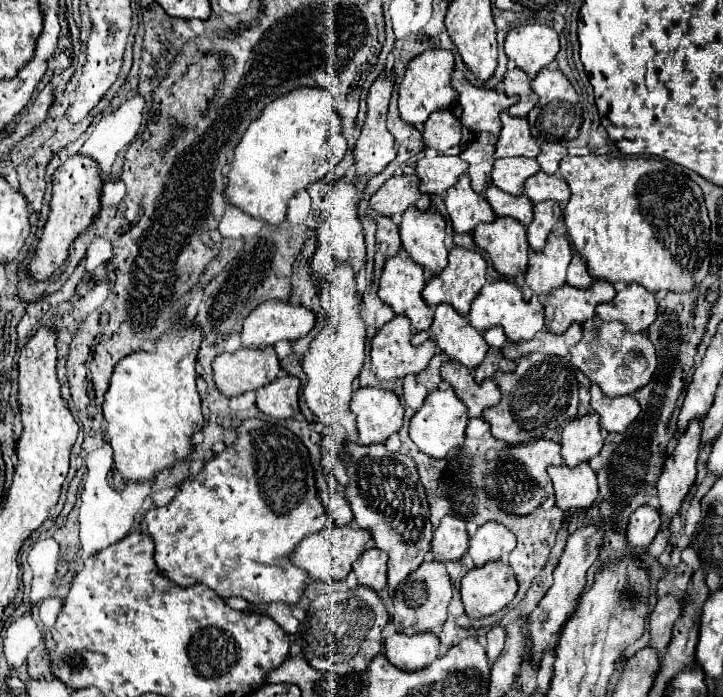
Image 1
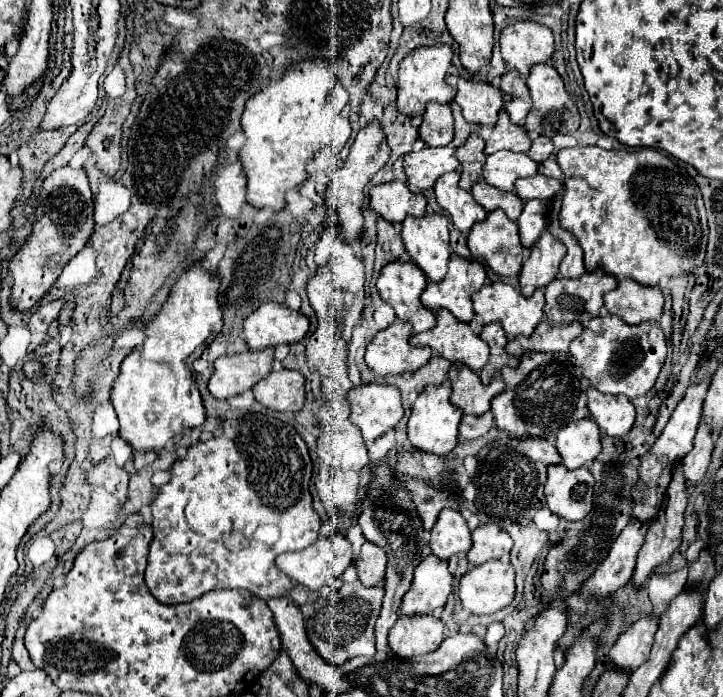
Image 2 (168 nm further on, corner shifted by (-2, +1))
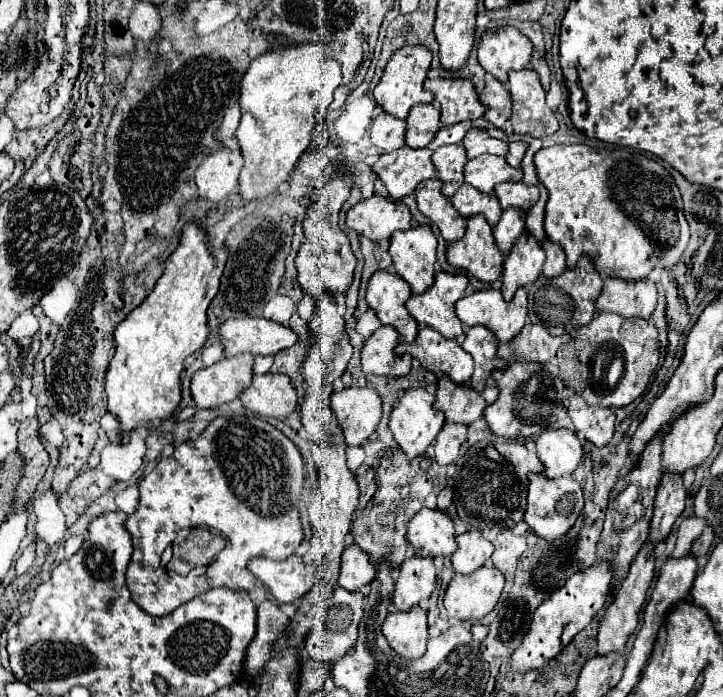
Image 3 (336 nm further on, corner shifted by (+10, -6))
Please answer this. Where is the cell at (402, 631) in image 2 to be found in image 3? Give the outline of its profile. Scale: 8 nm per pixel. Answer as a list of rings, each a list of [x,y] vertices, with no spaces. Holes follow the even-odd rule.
[[[414,606],[408,612],[394,612],[382,624],[382,634],[386,636],[390,648],[408,660],[416,660],[426,652],[428,624],[426,612]]]

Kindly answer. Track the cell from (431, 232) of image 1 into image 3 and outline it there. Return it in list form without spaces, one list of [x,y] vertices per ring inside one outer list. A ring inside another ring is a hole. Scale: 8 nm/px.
[[[416,226],[406,232],[392,234],[390,256],[396,272],[410,284],[414,294],[424,292],[434,282],[436,236],[432,228]]]

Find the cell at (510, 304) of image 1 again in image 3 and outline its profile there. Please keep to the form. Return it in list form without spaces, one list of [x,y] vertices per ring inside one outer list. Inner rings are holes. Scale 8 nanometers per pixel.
[[[520,288],[512,302],[506,302],[500,290],[480,290],[456,302],[456,314],[464,326],[486,326],[498,342],[512,340],[526,324],[526,290]]]

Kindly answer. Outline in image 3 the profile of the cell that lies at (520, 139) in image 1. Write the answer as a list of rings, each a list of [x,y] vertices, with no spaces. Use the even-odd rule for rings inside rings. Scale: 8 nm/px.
[[[472,128],[464,140],[462,140],[468,158],[478,158],[480,154],[496,154],[496,156],[504,156],[508,154],[508,144],[502,140],[492,138],[486,130],[482,128]]]

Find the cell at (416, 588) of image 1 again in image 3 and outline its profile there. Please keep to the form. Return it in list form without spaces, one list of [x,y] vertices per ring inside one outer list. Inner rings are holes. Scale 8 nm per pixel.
[[[414,556],[404,560],[394,590],[394,608],[406,612],[418,606],[424,598],[430,598],[436,588],[436,568],[432,558]]]

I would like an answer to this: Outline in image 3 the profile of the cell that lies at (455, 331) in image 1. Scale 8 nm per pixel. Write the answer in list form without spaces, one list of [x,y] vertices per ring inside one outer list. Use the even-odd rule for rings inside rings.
[[[422,326],[412,344],[398,344],[396,352],[412,354],[426,370],[438,376],[448,374],[456,384],[470,382],[474,370],[472,356],[456,340],[446,340],[440,332],[432,334],[430,326]]]

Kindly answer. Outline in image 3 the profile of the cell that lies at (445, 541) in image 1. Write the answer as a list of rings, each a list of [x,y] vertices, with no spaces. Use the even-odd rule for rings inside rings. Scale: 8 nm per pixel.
[[[420,510],[408,524],[408,542],[416,548],[416,556],[452,556],[456,552],[454,522],[440,510]]]

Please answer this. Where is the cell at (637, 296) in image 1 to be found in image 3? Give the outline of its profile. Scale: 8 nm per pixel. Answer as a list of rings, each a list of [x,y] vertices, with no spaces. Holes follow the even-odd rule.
[[[604,278],[602,296],[596,308],[622,316],[650,318],[656,308],[656,286],[650,280],[628,282],[620,278]]]

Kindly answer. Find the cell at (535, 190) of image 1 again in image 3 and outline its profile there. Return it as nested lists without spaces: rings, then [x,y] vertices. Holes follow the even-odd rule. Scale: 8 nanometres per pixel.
[[[504,182],[504,184],[498,184],[494,188],[498,200],[500,200],[500,206],[506,210],[510,206],[516,206],[516,208],[522,208],[522,210],[530,210],[532,204],[540,198],[540,192],[536,186],[532,184],[526,184],[526,182]]]

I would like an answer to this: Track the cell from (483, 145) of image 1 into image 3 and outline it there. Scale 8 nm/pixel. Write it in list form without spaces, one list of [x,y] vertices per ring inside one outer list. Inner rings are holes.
[[[462,144],[440,146],[432,154],[432,162],[438,170],[438,178],[442,184],[442,194],[452,196],[464,184],[464,164],[468,162]]]

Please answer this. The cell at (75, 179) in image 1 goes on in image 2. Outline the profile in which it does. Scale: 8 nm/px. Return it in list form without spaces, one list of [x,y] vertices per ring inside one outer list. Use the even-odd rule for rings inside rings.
[[[56,169],[44,179],[36,201],[38,205],[34,211],[36,221],[32,225],[32,233],[8,265],[8,273],[12,277],[10,305],[20,313],[34,307],[48,293],[64,265],[82,251],[94,231],[94,199],[84,169]]]

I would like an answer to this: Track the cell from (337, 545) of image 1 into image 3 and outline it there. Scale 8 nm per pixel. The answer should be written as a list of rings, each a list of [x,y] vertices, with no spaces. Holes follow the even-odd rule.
[[[292,554],[288,560],[276,562],[268,558],[254,558],[248,562],[250,572],[264,582],[272,598],[280,604],[290,604],[296,598],[312,590],[318,572],[314,566],[304,566],[298,554]]]

